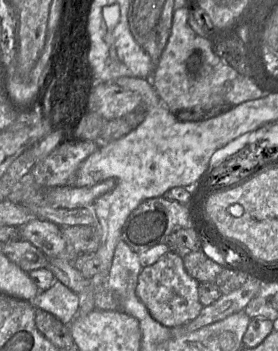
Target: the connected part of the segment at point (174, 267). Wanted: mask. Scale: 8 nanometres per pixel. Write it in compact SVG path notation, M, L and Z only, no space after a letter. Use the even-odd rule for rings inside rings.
M169 251L154 264L142 268L136 295L150 315L165 327L181 326L195 319L203 306L199 300L199 282L185 270L182 256Z

